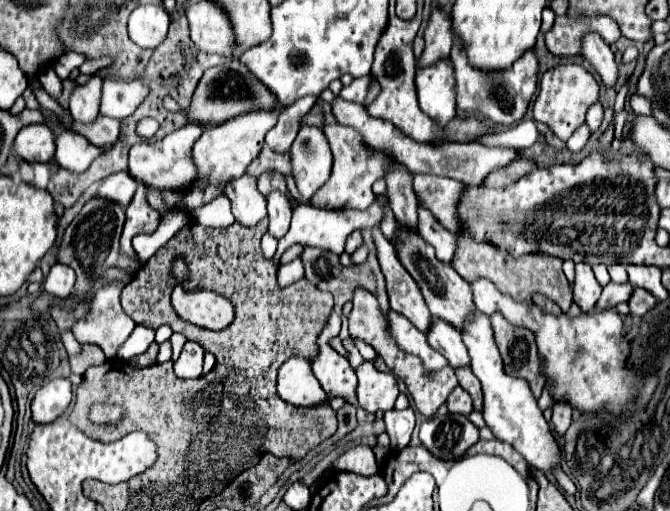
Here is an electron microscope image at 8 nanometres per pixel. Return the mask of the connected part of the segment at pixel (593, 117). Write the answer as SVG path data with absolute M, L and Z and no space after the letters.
M598 102L588 110L586 124L588 124L588 128L590 128L590 132L592 132L592 134L600 128L600 124L602 124L602 108L598 106Z

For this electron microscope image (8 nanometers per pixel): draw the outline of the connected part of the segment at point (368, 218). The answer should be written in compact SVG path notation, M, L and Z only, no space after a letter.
M374 202L368 210L360 212L360 210L326 210L326 208L314 208L310 204L300 204L294 210L292 216L292 226L288 230L288 234L284 238L280 238L278 250L274 254L274 262L280 264L280 256L284 254L284 250L288 250L292 244L304 244L304 246L318 246L324 250L332 250L336 254L344 252L344 240L346 236L356 230L356 228L368 228L374 226L382 220L382 206L378 202Z

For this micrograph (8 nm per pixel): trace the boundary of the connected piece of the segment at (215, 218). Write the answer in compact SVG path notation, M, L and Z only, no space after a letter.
M224 194L202 206L200 210L192 212L192 218L208 228L228 228L234 224L234 214L230 210L230 202Z

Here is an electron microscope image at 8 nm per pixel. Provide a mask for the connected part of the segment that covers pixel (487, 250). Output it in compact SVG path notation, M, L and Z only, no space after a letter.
M468 230L458 232L458 248L452 258L452 266L458 270L458 274L466 282L472 282L472 280L484 276L484 278L490 278L500 292L512 296L514 300L532 304L534 294L544 294L546 298L554 300L562 308L562 312L566 312L572 304L572 294L570 294L568 280L562 272L562 264L564 264L562 258L542 254L542 252L532 252L532 254L524 254L520 258L512 258L512 254L508 254L506 250L496 250L496 246L492 246L486 240L476 242L474 236L468 234Z

